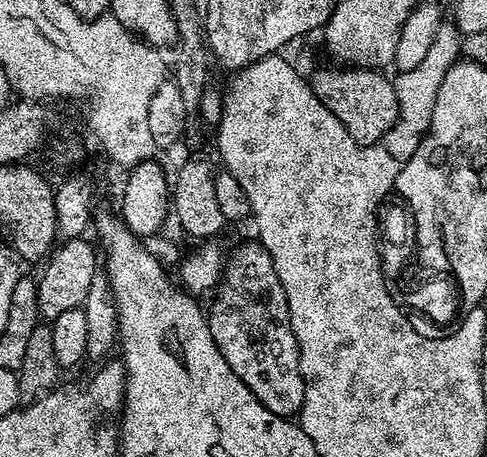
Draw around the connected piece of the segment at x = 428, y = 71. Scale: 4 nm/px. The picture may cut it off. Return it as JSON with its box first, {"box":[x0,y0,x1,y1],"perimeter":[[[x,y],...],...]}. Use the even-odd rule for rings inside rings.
{"box":[382,23,462,163],"perimeter":[[[444,23],[438,28],[437,37],[434,38],[433,45],[430,46],[430,51],[426,57],[422,58],[422,61],[412,70],[395,75],[393,84],[399,100],[399,118],[394,126],[387,131],[382,141],[382,146],[395,160],[401,163],[409,160],[428,132],[429,124],[433,120],[434,106],[437,105],[442,80],[461,57],[460,40],[462,41],[462,34],[455,23]]]}

